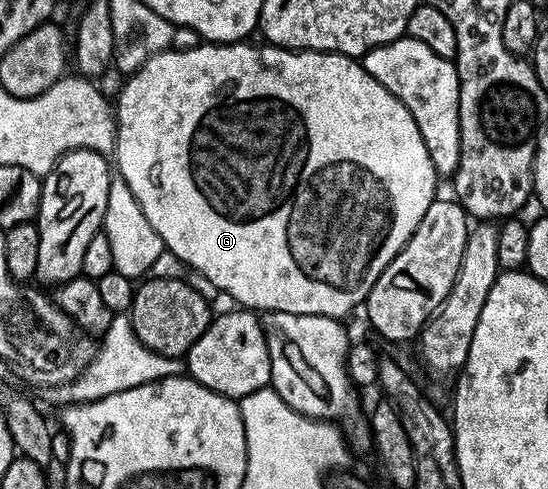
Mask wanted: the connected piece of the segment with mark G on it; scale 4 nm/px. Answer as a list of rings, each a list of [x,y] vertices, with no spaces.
[[[242,40],[202,44],[190,50],[170,48],[151,56],[147,64],[126,77],[125,87],[115,97],[116,173],[130,186],[147,221],[162,237],[164,249],[207,276],[222,295],[230,294],[238,307],[254,312],[274,310],[344,319],[344,314],[364,303],[383,268],[395,260],[415,228],[419,228],[419,220],[423,220],[427,208],[435,201],[439,176],[431,164],[431,156],[427,156],[427,144],[423,144],[423,136],[419,136],[411,112],[407,112],[402,102],[391,96],[371,72],[363,69],[358,59],[345,54],[329,54],[325,50],[287,50],[272,44],[261,44],[261,47],[249,44]]]

